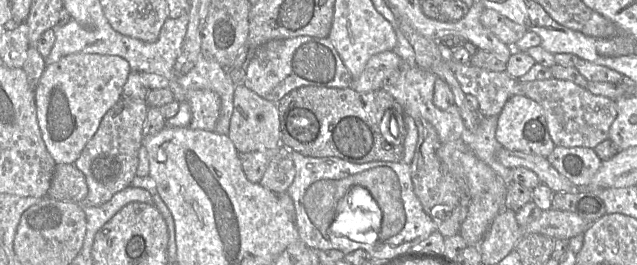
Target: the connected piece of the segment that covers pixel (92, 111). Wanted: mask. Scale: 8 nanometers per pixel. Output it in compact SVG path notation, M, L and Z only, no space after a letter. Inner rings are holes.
M72 53L46 65L35 89L36 113L43 142L56 164L73 164L76 161L96 133L103 116L123 96L123 86L130 72L126 59L117 55L96 53Z

